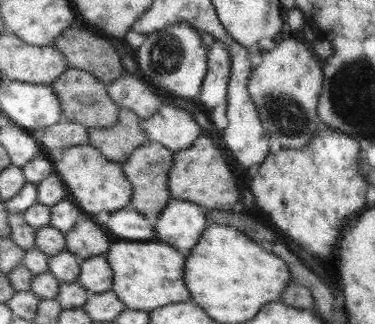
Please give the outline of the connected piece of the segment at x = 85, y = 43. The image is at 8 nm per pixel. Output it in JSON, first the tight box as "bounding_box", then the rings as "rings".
{"bounding_box":[53,27,123,81],"rings":[[[68,27],[53,43],[69,67],[88,71],[97,79],[113,81],[123,73],[121,59],[113,45],[85,29]]]}

